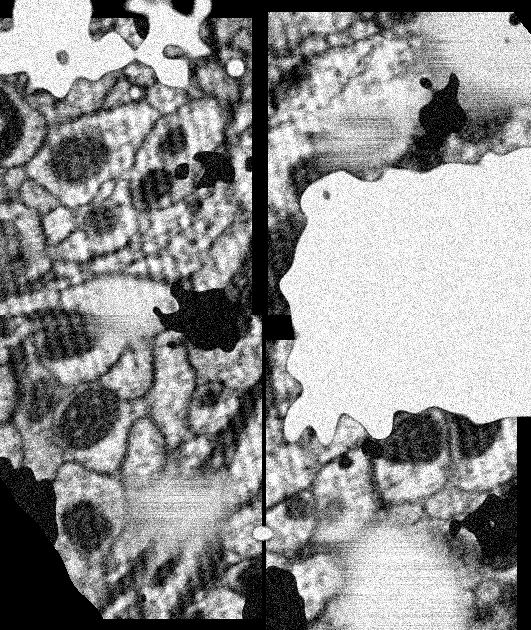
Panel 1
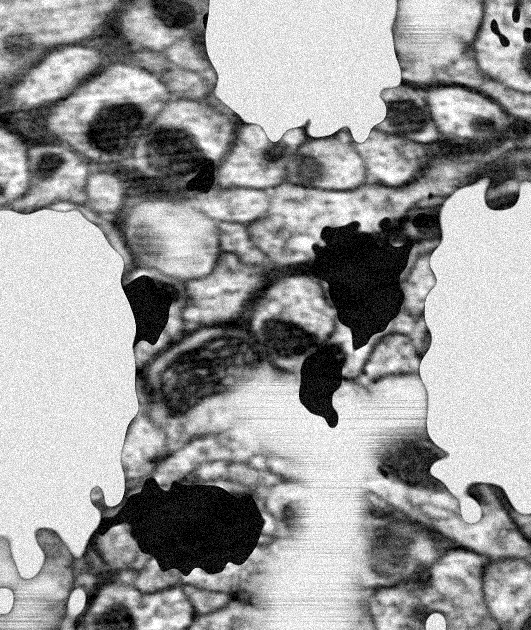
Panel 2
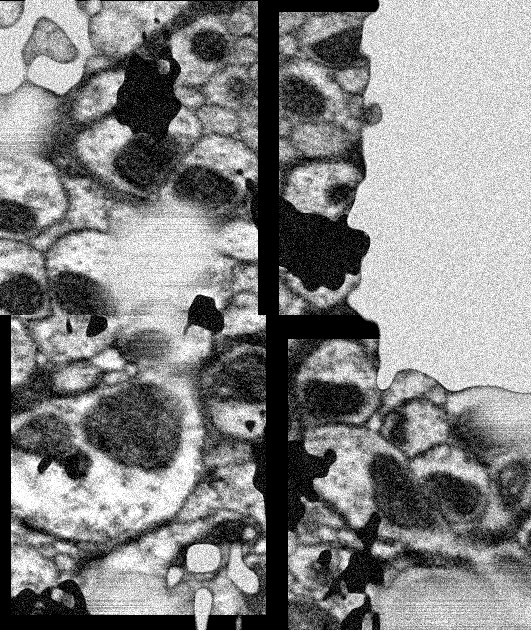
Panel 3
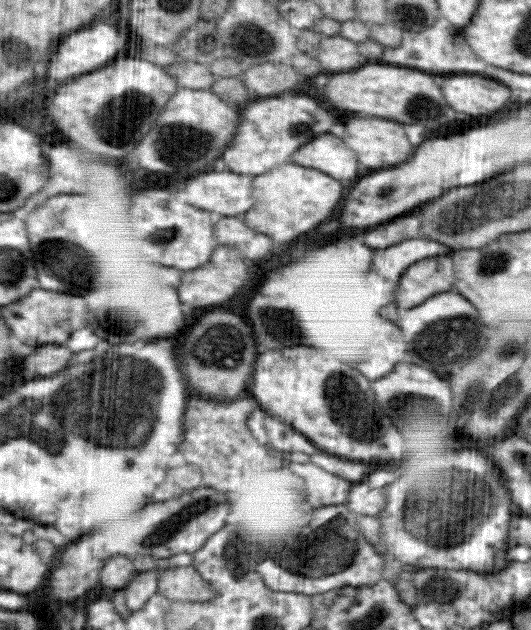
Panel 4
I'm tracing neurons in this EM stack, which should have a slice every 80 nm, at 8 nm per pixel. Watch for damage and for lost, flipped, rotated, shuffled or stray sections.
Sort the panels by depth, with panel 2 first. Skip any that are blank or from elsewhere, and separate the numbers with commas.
2, 1, 3, 4

